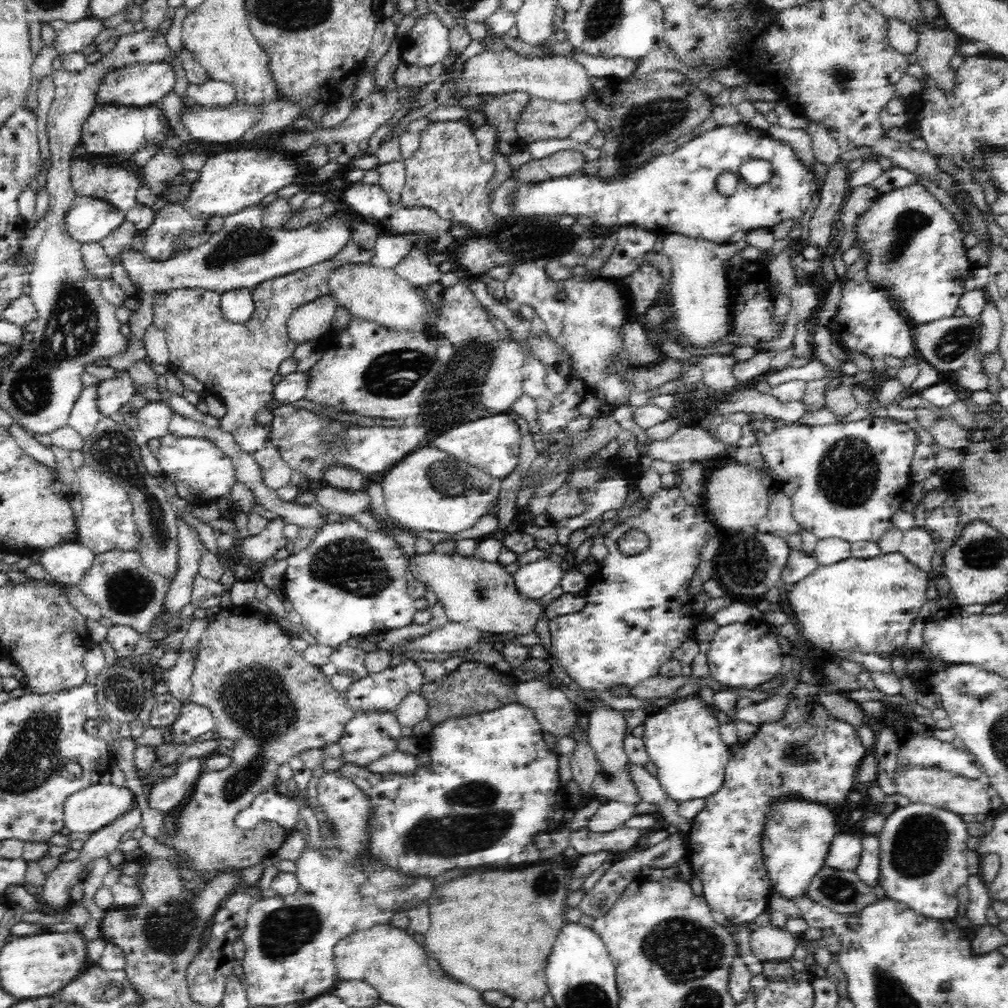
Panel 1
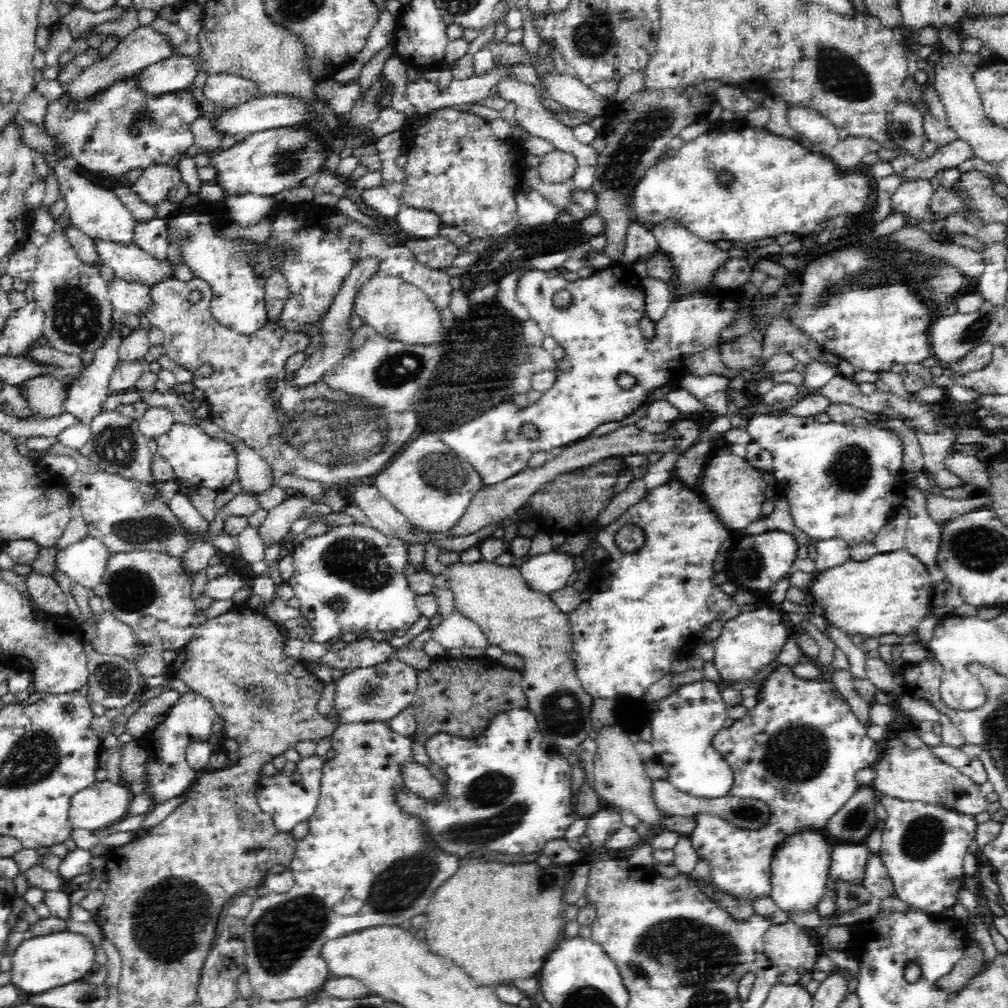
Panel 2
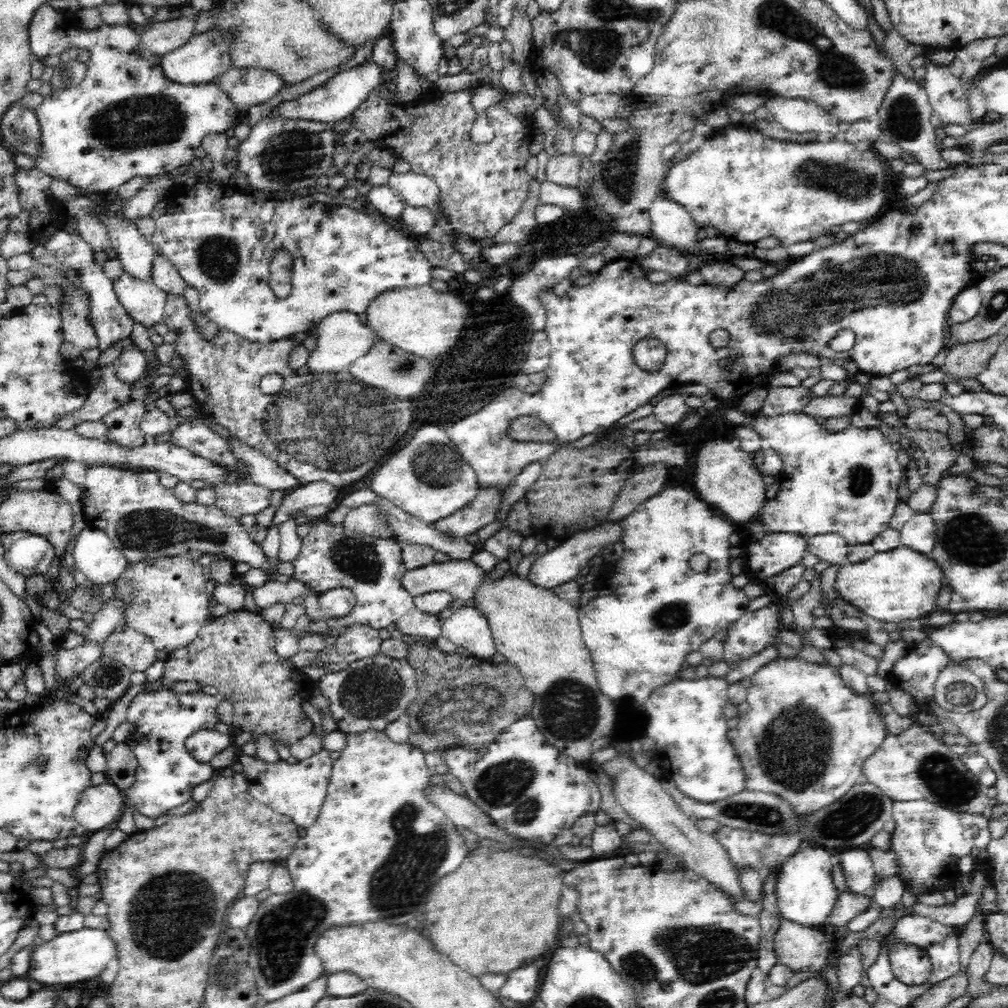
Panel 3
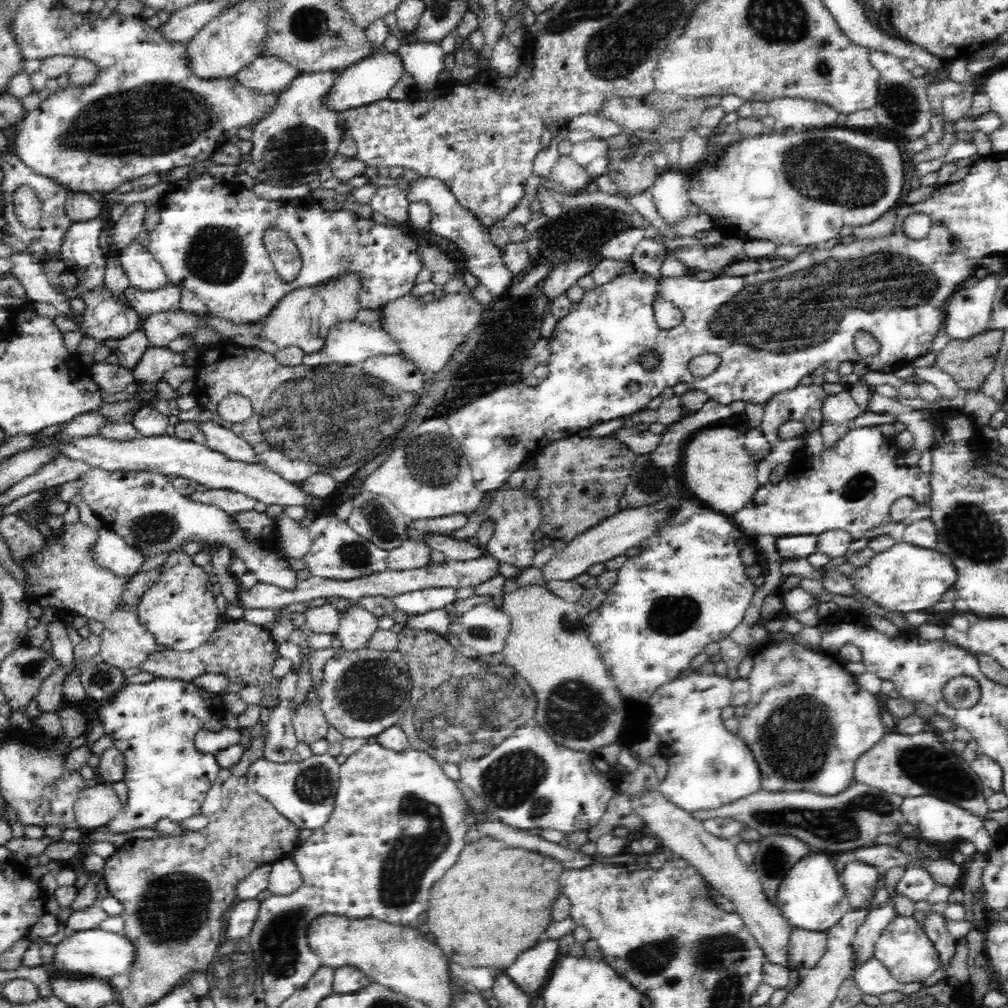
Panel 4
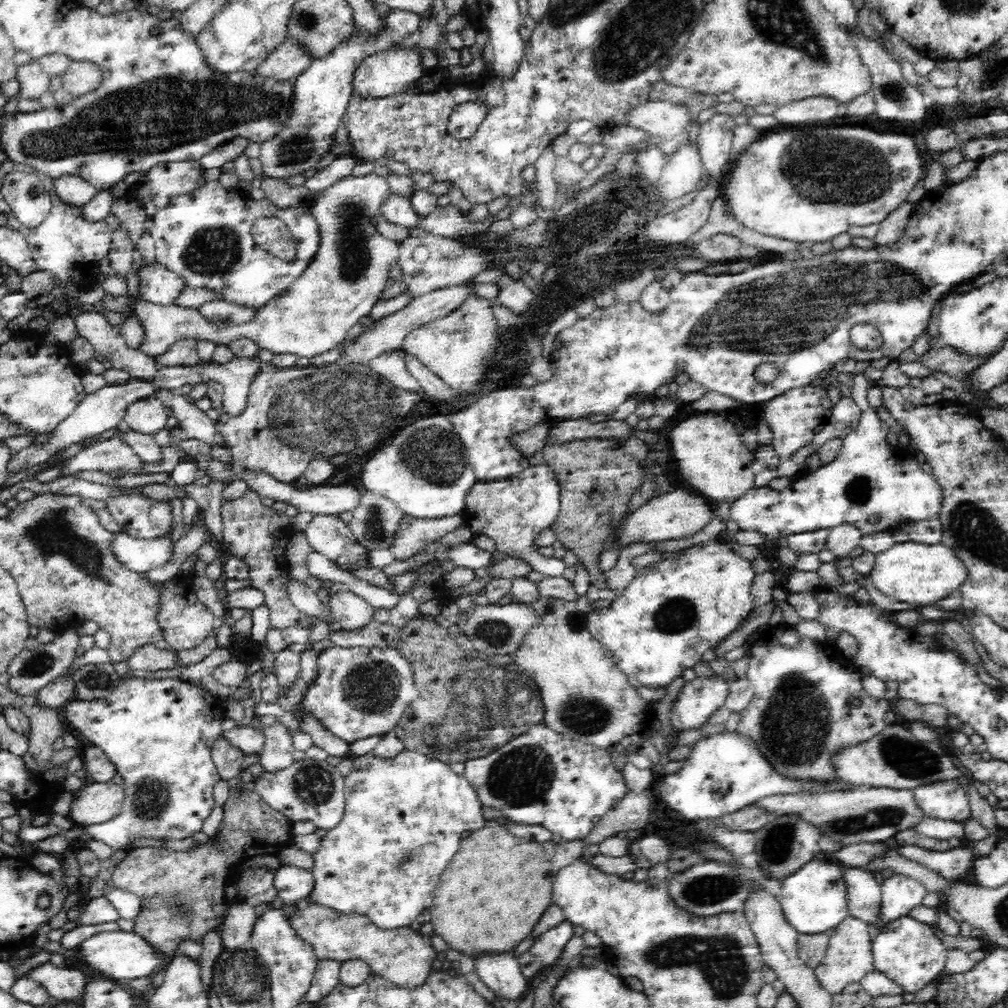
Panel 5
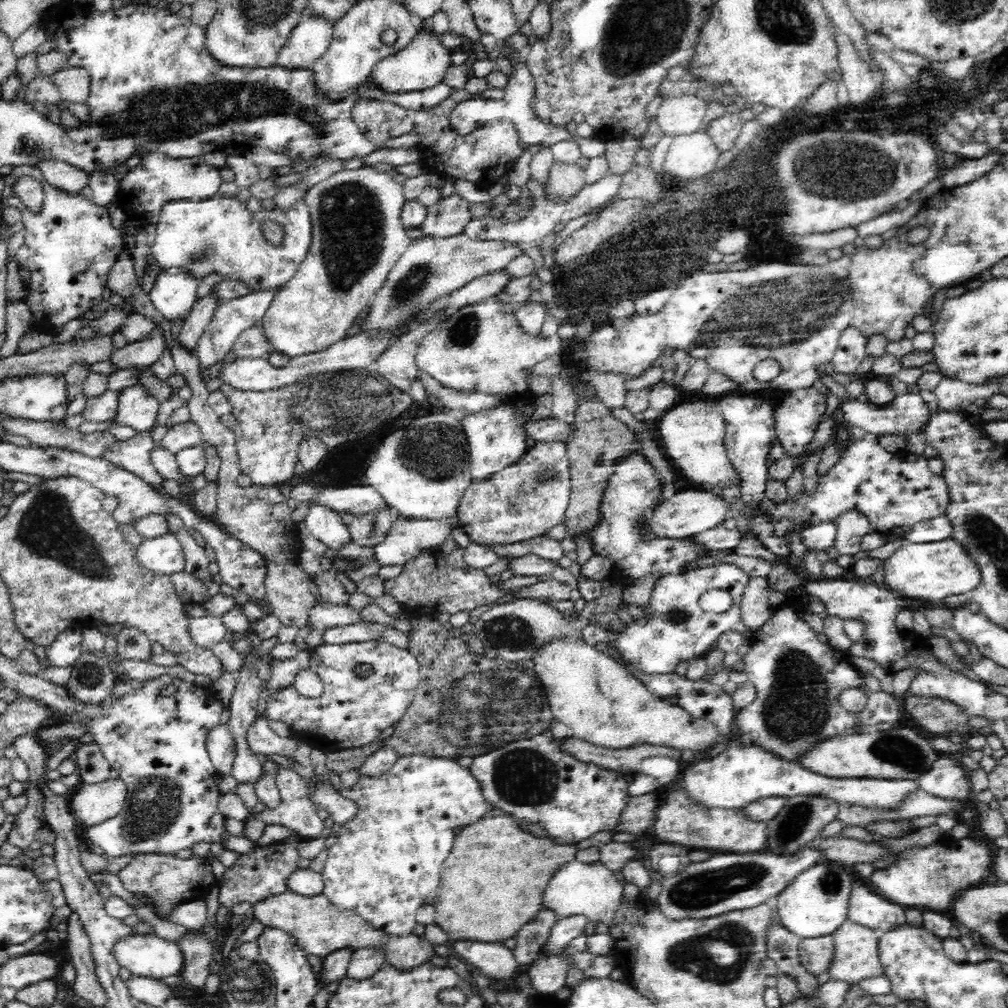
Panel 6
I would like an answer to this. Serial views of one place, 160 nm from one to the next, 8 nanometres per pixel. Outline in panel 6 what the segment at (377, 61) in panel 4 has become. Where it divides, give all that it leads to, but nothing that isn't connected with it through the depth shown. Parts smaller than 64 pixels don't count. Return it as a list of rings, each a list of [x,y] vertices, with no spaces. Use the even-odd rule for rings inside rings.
[[[430,25],[425,26],[425,31],[422,31],[420,26],[408,46],[398,50],[392,56],[385,56],[380,59],[380,62],[376,62],[376,66],[369,72],[367,80],[373,88],[386,93],[407,93],[436,86],[438,82],[444,82],[448,68],[454,65],[451,51],[440,43],[438,33]]]

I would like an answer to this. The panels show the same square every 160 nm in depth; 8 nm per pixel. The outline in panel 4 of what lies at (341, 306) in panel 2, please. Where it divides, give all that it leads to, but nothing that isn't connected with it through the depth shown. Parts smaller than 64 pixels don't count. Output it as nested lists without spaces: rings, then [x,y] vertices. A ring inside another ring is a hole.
[[[355,320],[334,326],[328,332],[326,342],[324,342],[320,352],[322,361],[325,364],[330,362],[341,365],[362,365],[367,358],[376,355],[400,354],[403,355],[403,358],[407,358],[406,353],[402,349],[397,348],[396,341],[388,336],[388,333],[384,332],[384,330],[377,326],[359,324]]]

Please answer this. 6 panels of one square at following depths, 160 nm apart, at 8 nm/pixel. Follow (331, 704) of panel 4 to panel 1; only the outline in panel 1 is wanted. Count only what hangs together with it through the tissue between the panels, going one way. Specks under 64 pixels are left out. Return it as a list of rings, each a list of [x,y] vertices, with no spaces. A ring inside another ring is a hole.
[[[411,658],[404,660],[394,668],[386,668],[378,674],[369,673],[368,676],[354,681],[348,686],[346,695],[348,695],[349,706],[352,706],[356,713],[366,710],[390,710],[395,713],[396,707],[400,705],[405,696],[419,692],[424,684],[425,678],[422,669],[416,666],[414,658]]]

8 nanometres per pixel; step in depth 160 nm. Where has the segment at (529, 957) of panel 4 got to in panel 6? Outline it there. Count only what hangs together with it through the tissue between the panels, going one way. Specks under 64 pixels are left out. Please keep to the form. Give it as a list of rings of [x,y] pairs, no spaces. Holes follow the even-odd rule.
[[[580,915],[558,919],[552,927],[548,944],[542,948],[539,956],[558,954],[564,951],[572,940],[583,934],[586,924],[588,924],[588,917]]]

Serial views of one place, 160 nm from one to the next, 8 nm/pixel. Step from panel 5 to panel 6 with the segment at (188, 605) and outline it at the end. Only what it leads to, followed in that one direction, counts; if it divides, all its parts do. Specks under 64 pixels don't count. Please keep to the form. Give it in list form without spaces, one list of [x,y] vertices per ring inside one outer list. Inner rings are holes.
[[[185,615],[185,630],[189,634],[189,640],[206,650],[214,644],[224,641],[224,626],[221,617],[188,617]]]

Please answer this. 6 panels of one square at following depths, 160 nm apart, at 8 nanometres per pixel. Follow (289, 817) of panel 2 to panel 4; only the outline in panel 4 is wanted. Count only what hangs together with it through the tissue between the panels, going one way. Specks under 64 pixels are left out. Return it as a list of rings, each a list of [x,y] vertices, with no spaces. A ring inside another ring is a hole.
[[[328,753],[313,754],[302,761],[285,763],[272,762],[264,757],[249,766],[247,786],[260,796],[272,802],[282,816],[293,822],[298,828],[316,830],[322,828],[336,807],[337,789],[340,785],[339,764],[336,757]]]

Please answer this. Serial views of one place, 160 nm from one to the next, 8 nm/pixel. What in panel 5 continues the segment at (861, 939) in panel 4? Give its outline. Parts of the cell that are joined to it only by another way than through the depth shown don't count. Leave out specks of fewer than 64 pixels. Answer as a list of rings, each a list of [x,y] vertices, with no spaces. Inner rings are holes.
[[[894,873],[885,878],[881,884],[880,914],[868,926],[871,940],[876,939],[889,922],[908,915],[914,906],[922,905],[928,893],[927,887],[919,879],[908,875]]]

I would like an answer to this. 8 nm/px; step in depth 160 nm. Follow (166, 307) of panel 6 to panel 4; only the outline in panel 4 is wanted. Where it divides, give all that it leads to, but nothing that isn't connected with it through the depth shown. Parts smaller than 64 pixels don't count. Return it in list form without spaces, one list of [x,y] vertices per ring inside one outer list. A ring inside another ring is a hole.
[[[137,241],[118,252],[117,258],[134,288],[158,290],[170,284],[163,266],[152,256],[148,248],[138,245]]]

